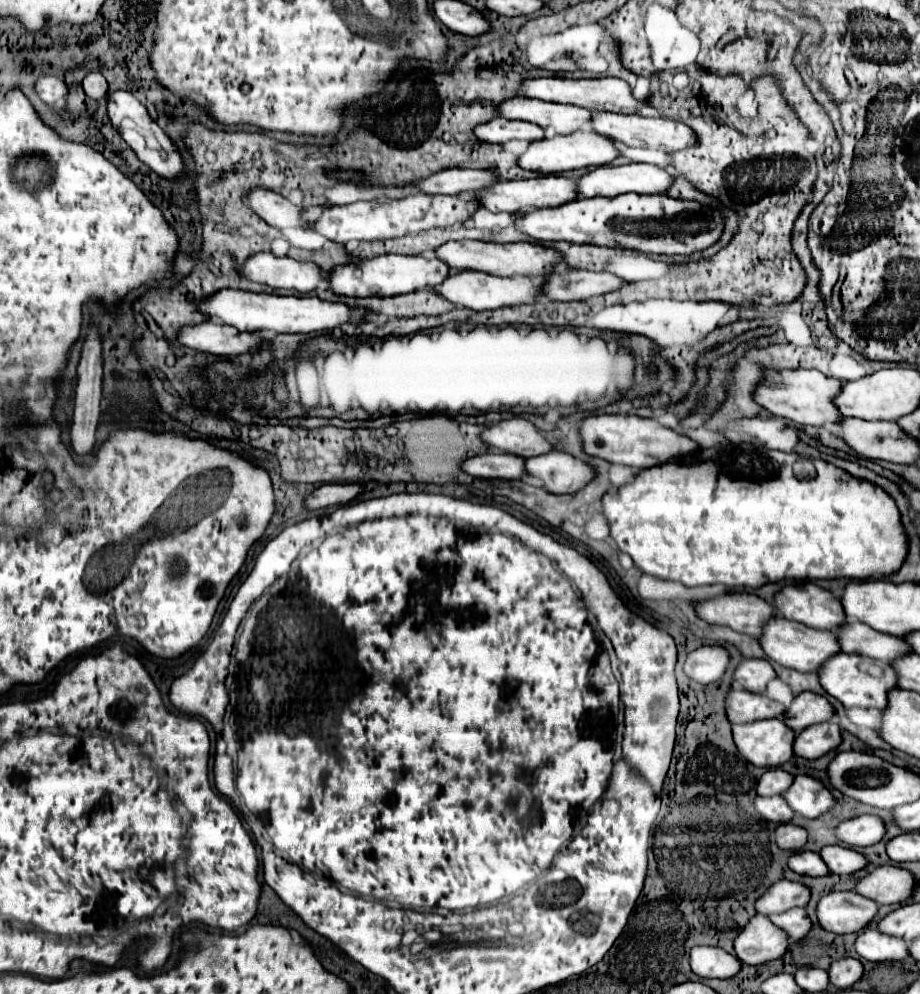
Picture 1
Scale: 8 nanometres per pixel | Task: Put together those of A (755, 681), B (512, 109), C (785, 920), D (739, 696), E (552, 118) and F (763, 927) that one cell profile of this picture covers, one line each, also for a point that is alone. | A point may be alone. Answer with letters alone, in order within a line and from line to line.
A
B E
C
D
F

